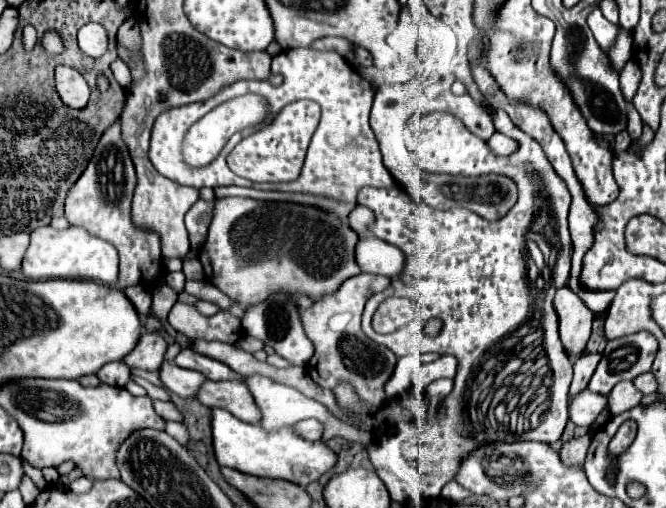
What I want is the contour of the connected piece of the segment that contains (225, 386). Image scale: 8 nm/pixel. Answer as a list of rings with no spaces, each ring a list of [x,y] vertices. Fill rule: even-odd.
[[[205,381],[195,399],[209,409],[225,409],[247,423],[257,423],[261,417],[243,381]]]

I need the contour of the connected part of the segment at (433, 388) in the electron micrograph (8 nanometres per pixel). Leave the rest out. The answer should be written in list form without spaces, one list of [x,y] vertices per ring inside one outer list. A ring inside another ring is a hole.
[[[435,379],[429,387],[427,387],[427,393],[429,395],[435,395],[435,399],[439,399],[441,395],[449,395],[449,391],[453,389],[453,379]]]

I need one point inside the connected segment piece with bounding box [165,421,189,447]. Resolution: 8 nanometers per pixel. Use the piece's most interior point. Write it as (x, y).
(178, 430)

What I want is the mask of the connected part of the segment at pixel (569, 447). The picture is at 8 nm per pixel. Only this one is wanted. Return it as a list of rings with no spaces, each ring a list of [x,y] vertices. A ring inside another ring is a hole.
[[[583,435],[583,437],[577,437],[577,439],[573,437],[573,439],[565,441],[563,447],[561,447],[561,453],[559,453],[561,461],[569,467],[583,467],[589,443],[591,443],[589,435]]]

